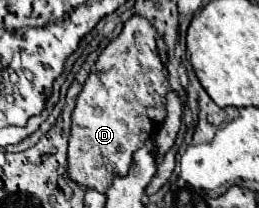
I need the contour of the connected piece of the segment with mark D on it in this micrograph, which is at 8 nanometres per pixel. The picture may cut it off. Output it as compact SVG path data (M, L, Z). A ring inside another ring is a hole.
M133 16L123 24L121 34L107 44L107 48L99 54L95 66L91 68L89 78L83 84L83 90L77 98L75 110L71 114L71 136L69 136L69 178L83 186L83 188L95 188L107 192L111 186L111 178L119 178L127 174L131 166L131 158L143 142L147 142L147 132L139 128L139 116L147 116L153 122L153 130L163 124L163 118L167 116L167 74L163 74L163 58L159 58L157 50L157 32L151 26L149 20L143 16Z

